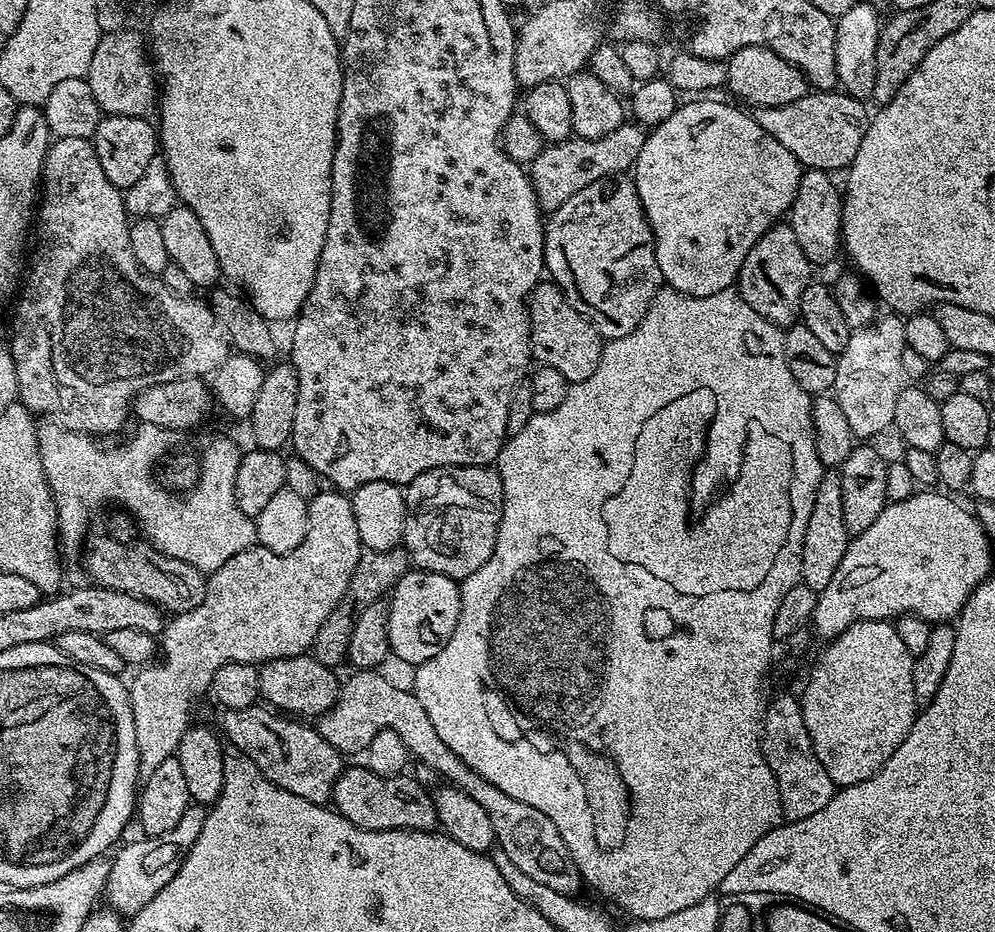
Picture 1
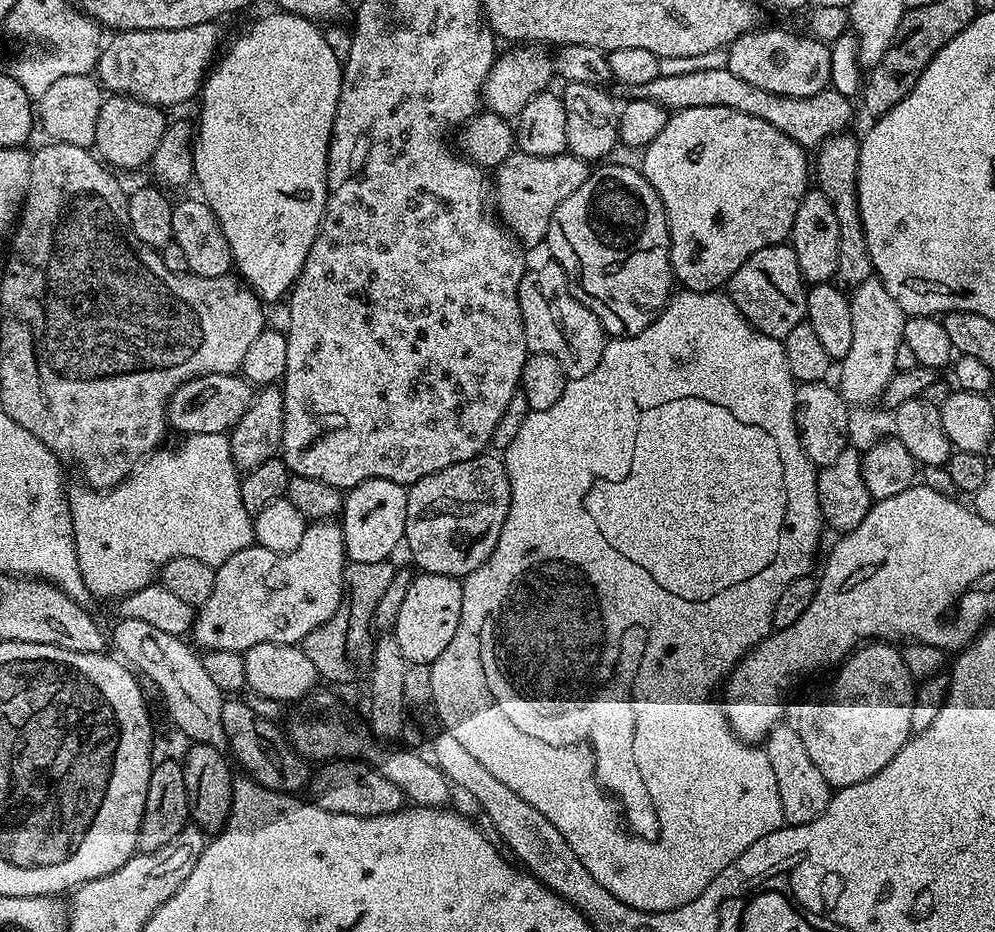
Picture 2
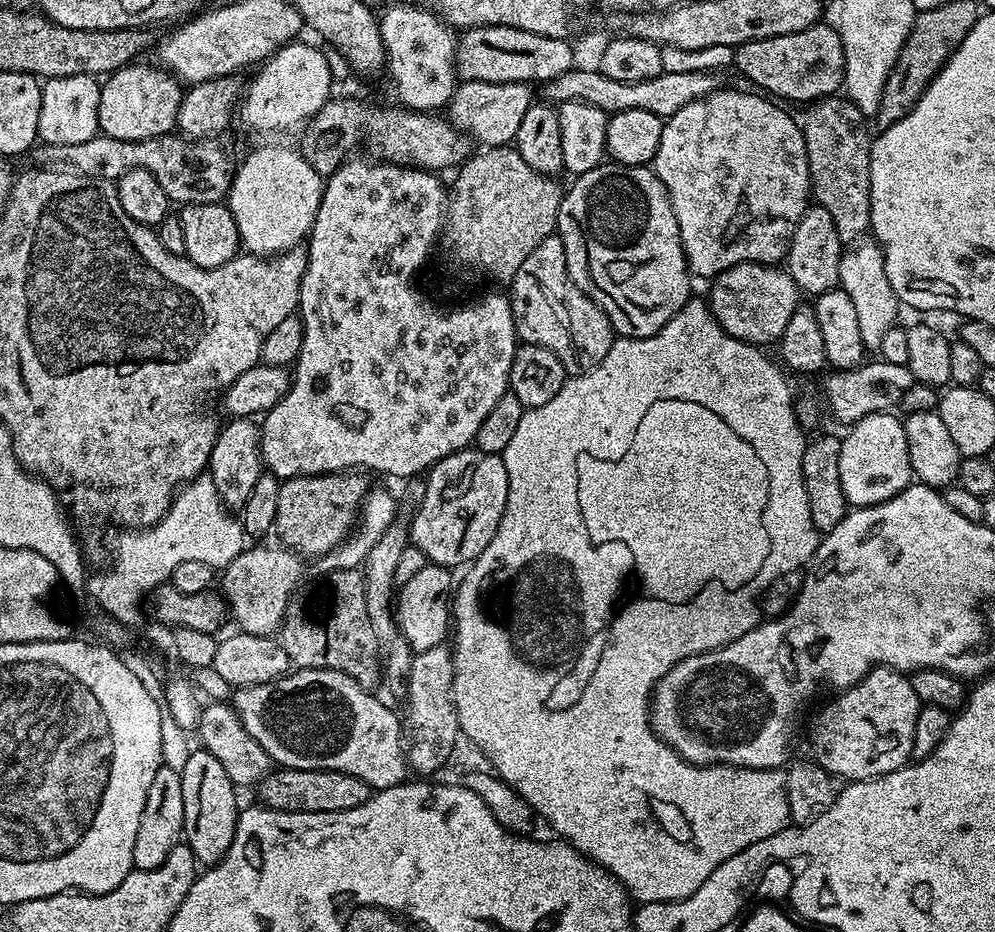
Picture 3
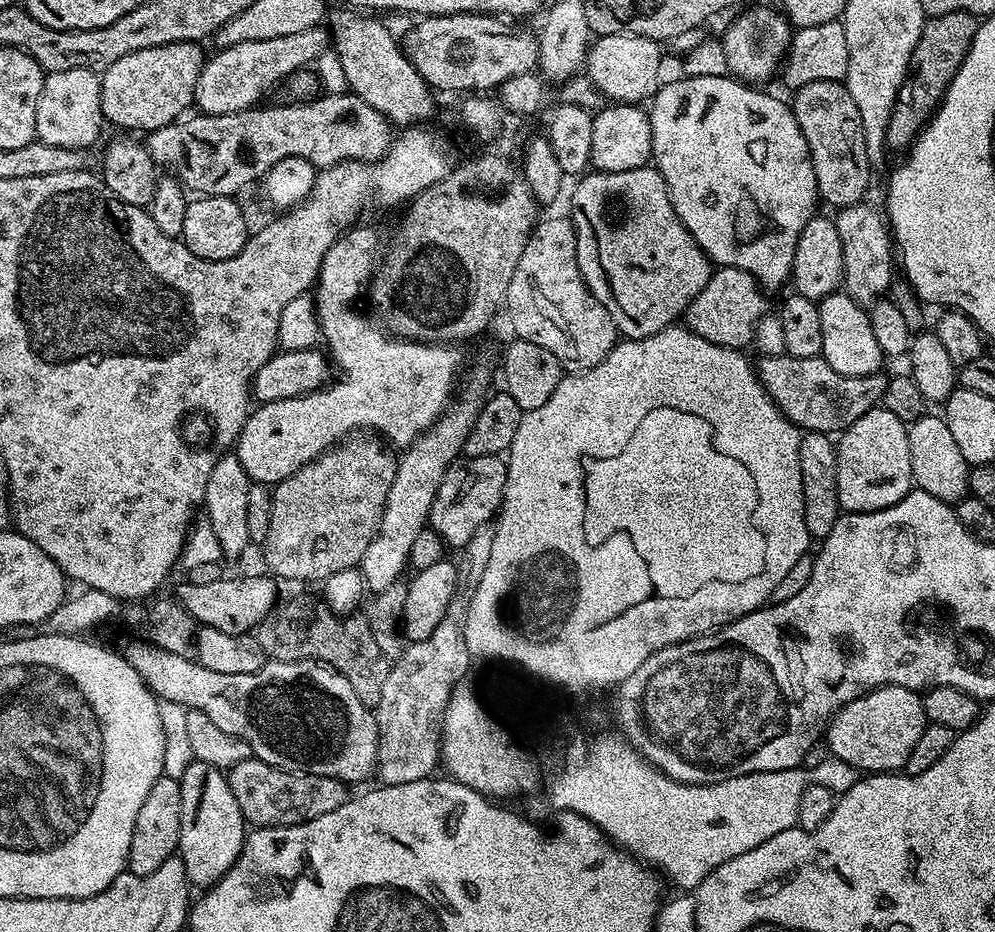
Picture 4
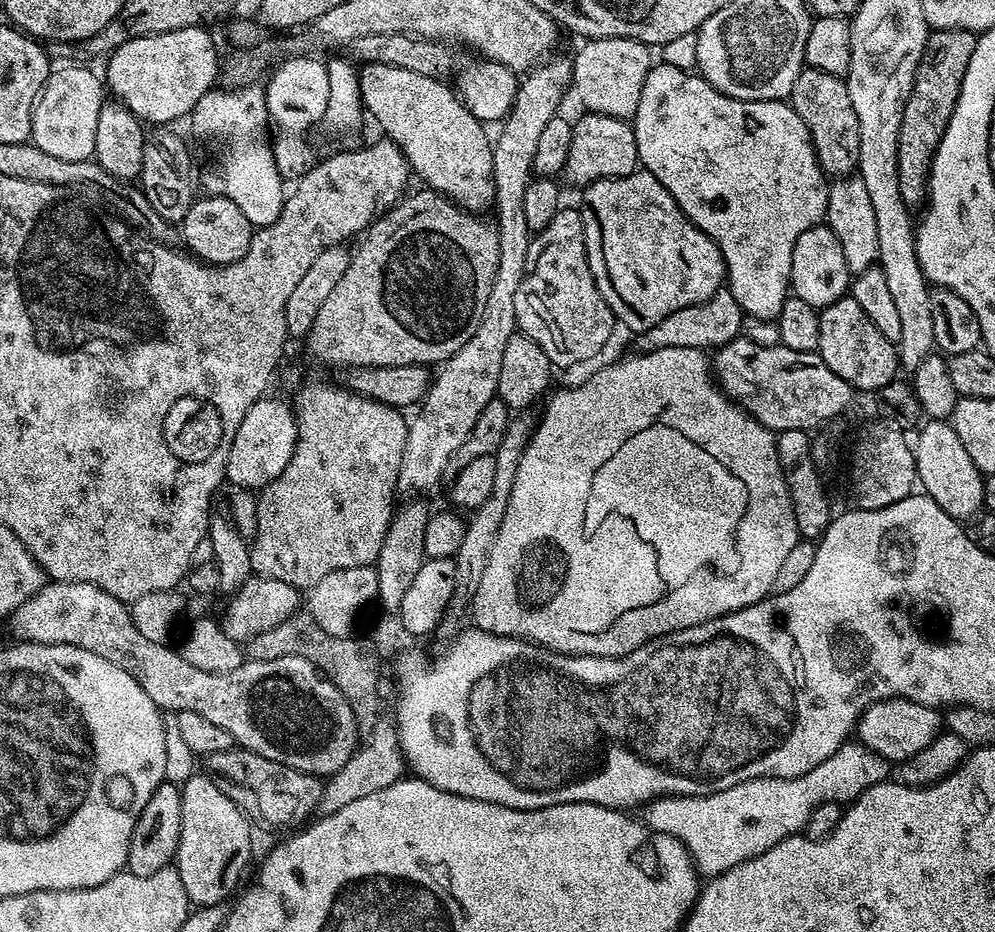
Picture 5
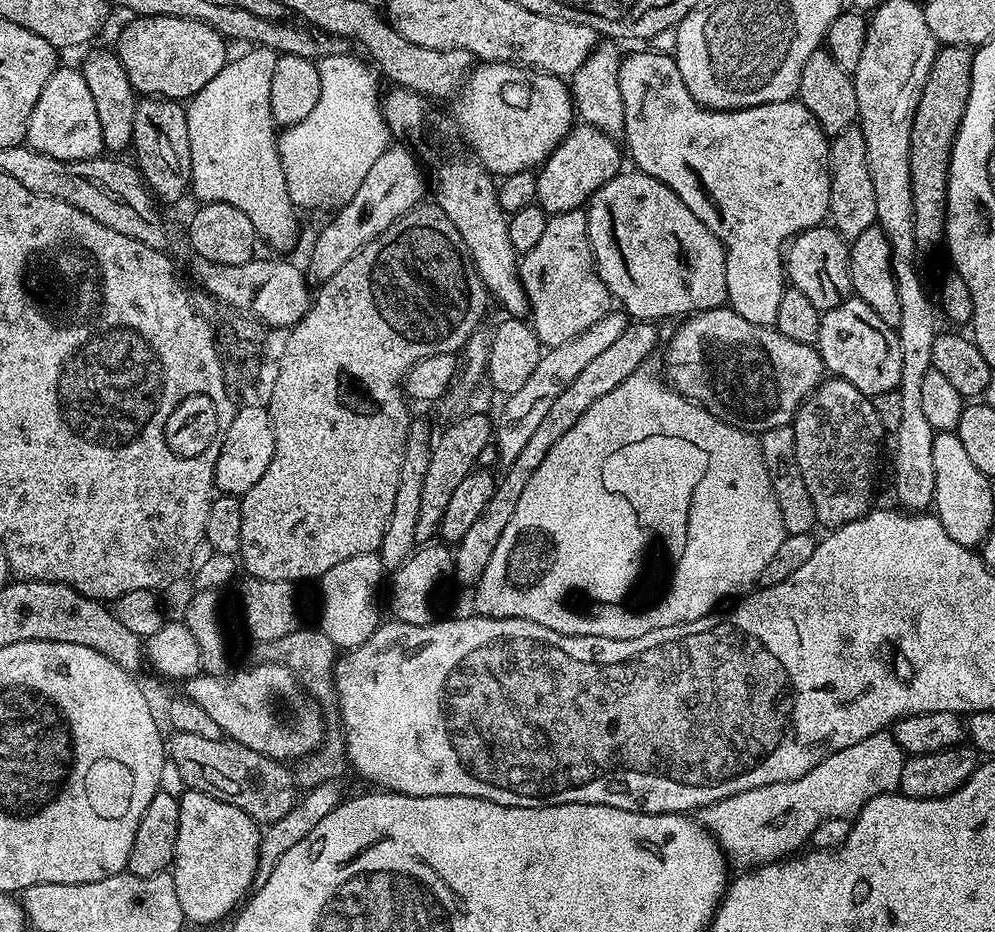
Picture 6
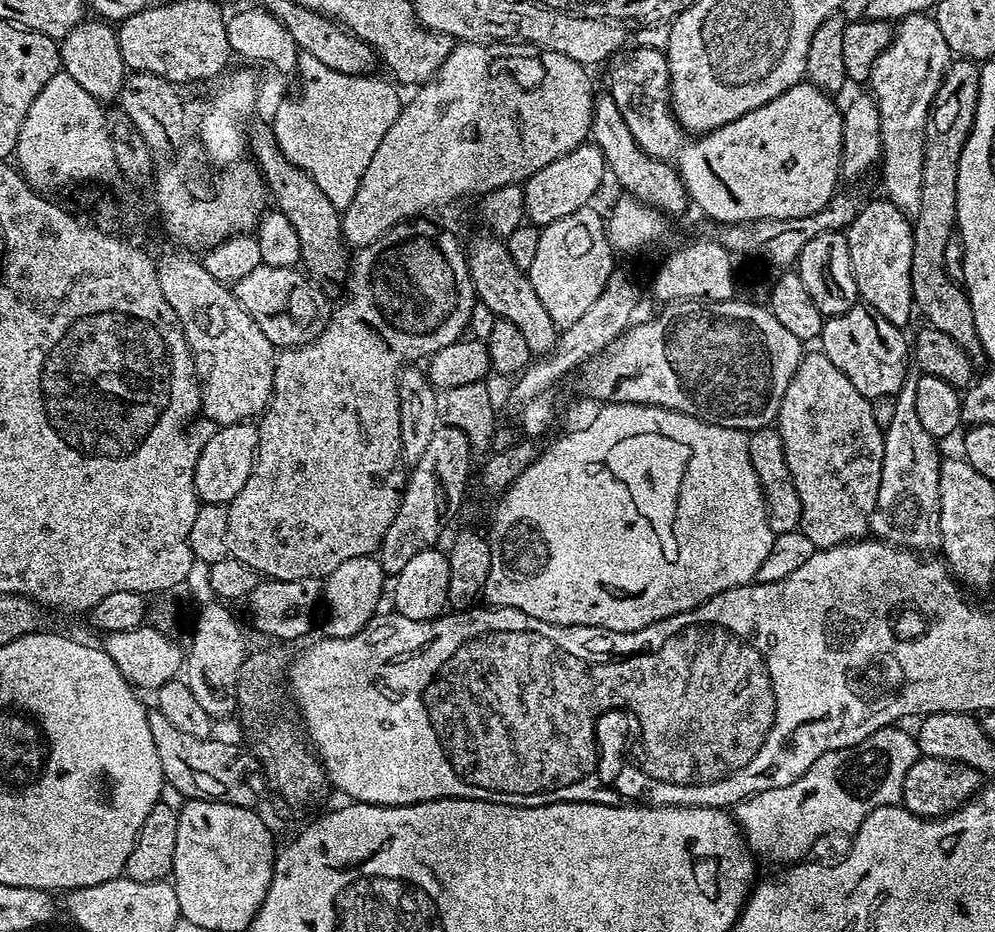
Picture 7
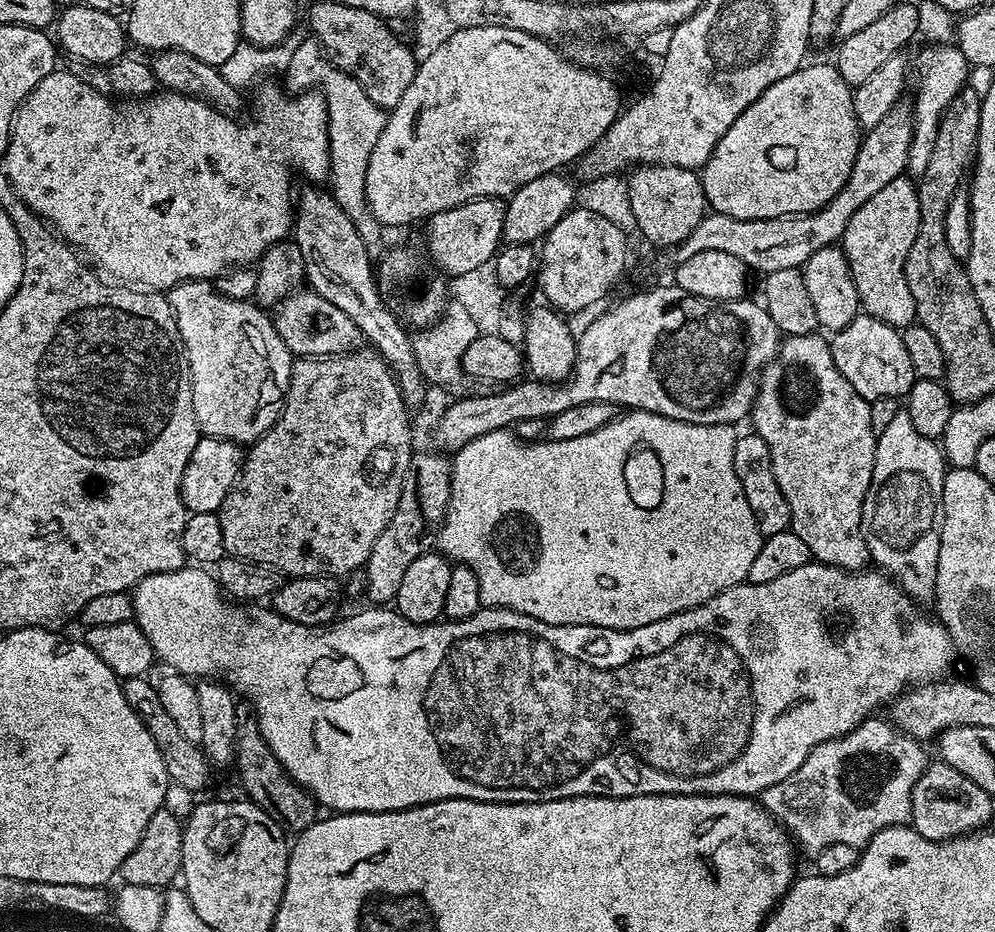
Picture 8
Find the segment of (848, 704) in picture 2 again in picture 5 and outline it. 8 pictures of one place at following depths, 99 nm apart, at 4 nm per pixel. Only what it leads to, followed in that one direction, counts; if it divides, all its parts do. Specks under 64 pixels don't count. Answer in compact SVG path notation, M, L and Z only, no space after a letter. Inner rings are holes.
M890 698L871 704L860 715L860 723L854 729L859 743L889 762L903 762L918 754L918 750L926 750L926 746L930 746L930 742L934 742L941 731L942 716L937 709L910 702L906 698Z

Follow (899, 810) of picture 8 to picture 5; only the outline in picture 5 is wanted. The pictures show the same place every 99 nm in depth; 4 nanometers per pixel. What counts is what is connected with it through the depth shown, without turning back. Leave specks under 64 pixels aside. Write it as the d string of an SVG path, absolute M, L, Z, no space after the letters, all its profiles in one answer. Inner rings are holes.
M859 742L843 744L826 762L814 766L806 774L798 778L754 778L750 782L742 782L738 786L730 786L730 790L718 790L705 796L661 796L643 809L643 823L654 832L670 834L678 838L685 846L696 871L701 877L721 876L726 870L746 862L750 858L758 858L758 854L766 854L770 846L778 846L786 838L804 832L806 822L814 810L831 800L851 802L856 800L870 786L885 783L889 779L889 761L886 761L874 750L870 750Z

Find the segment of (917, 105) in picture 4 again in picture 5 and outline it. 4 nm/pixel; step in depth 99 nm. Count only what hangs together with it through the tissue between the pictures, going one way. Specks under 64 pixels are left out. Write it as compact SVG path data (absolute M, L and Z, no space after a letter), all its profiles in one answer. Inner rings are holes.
M938 28L928 33L928 41L914 74L910 98L906 98L906 106L902 110L902 126L898 130L898 190L902 190L902 198L909 209L919 209L927 201L932 159L936 157L942 134L946 134L954 106L958 106L958 94L962 90L966 66L970 66L977 39L977 33L970 30Z

